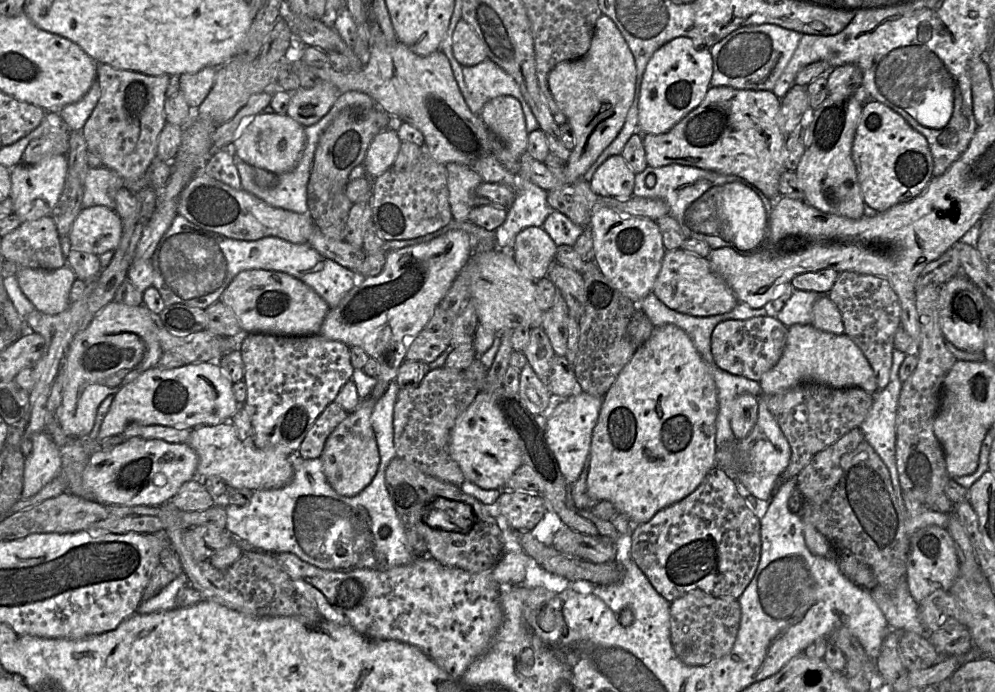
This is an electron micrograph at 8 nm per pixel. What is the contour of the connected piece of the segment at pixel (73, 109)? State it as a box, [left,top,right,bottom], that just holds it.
[58,78,101,130]

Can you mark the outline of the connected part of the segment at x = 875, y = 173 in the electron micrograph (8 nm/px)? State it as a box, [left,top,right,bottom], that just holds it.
[852,99,933,213]

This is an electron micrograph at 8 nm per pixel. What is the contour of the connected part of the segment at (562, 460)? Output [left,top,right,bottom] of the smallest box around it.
[545,391,603,484]

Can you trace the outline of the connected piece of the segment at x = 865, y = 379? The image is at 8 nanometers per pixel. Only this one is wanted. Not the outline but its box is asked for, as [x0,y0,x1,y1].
[759,324,877,395]

